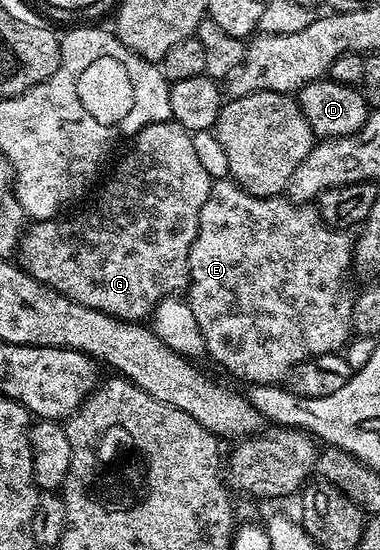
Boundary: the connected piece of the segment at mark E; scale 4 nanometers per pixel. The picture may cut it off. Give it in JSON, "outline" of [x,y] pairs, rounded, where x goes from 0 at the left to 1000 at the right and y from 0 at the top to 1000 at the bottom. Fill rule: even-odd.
{"outline":[[[603,322],[555,331],[547,365],[537,365],[537,380],[526,380],[521,389],[516,438],[500,455],[500,518],[495,524],[495,549],[542,622],[539,644],[550,651],[563,651],[600,680],[618,682],[626,689],[650,689],[650,698],[716,696],[732,700],[800,655],[824,653],[832,645],[876,645],[897,640],[926,615],[926,565],[937,538],[932,529],[921,531],[921,522],[911,516],[911,498],[924,498],[932,476],[932,444],[924,429],[911,427],[918,425],[908,418],[861,409],[842,395],[834,375],[779,369],[753,358],[697,362],[653,351]]]}

